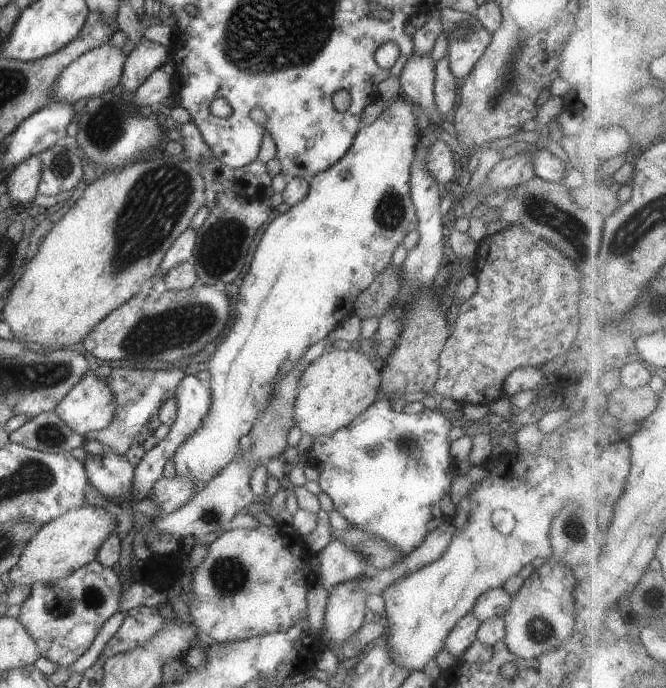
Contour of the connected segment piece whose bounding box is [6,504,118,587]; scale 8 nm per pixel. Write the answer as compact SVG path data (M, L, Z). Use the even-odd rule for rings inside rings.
M86 504L78 510L66 512L56 520L41 526L38 532L30 538L16 566L9 571L6 581L14 586L31 587L36 582L48 584L54 580L68 578L82 566L95 561L104 540L110 534L117 532L117 527L118 520L104 508L95 508Z

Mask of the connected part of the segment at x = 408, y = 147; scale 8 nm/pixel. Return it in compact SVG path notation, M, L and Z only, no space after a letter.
M399 95L393 98L390 101L390 106L385 111L382 111L382 114L376 118L375 122L372 122L370 125L364 125L362 130L356 134L352 146L336 162L336 165L328 168L328 170L324 170L324 172L320 172L320 174L316 174L316 176L309 180L309 192L306 194L306 198L302 198L296 206L292 206L288 212L282 213L268 224L266 232L264 232L262 240L260 240L260 244L258 244L258 248L254 252L254 258L252 258L252 264L248 268L248 274L242 280L240 296L238 296L238 302L234 306L236 314L234 314L232 326L230 326L230 334L226 332L222 336L220 344L214 350L213 359L208 362L208 372L212 376L208 384L210 392L212 392L212 406L208 410L208 418L204 418L202 426L176 450L172 458L172 462L176 463L174 464L176 475L188 476L194 484L199 486L199 490L204 488L206 484L209 484L212 478L217 476L228 462L232 462L240 454L238 444L240 438L249 435L250 430L252 430L252 424L256 422L258 414L268 406L272 390L274 390L276 382L280 380L280 376L286 374L288 370L292 370L294 364L298 362L298 358L302 358L304 352L312 344L316 344L316 342L328 337L330 332L335 330L342 321L354 314L353 304L357 300L357 297L374 282L380 272L383 272L392 263L393 253L402 245L404 238L418 228L416 210L412 201L412 188L409 182L412 162L416 158L417 142L421 137L416 114L412 111L414 110L414 105L406 96Z

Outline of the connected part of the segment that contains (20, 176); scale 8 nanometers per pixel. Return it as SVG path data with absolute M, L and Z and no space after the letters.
M37 155L30 156L12 170L8 182L1 189L10 195L12 202L19 203L24 209L30 209L37 196L41 178L42 162Z

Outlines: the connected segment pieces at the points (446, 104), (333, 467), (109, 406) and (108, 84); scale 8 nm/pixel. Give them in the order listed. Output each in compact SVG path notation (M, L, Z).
M446 54L436 62L433 86L435 106L442 116L445 116L456 102L456 97L458 96L458 85L456 83L457 78L450 70L449 56Z
M378 392L378 398L372 406L367 410L364 410L359 416L354 418L353 422L350 422L348 426L343 427L341 430L336 430L331 436L325 435L316 437L312 448L308 451L307 465L318 469L320 478L318 478L318 485L321 492L325 492L334 504L334 510L339 512L352 528L358 528L358 530L366 530L382 540L386 540L390 546L394 546L400 554L410 555L414 553L414 550L424 542L428 537L428 534L432 533L432 530L436 530L438 526L446 520L442 510L440 510L440 500L450 493L450 486L452 482L452 474L456 474L456 464L450 459L450 428L454 423L451 420L447 420L438 410L430 410L423 407L419 407L418 413L406 414L406 412L396 412L392 410L392 401L394 397L386 396L386 394L380 394Z
M90 371L90 374L86 374L80 383L69 390L64 400L56 406L55 412L70 430L85 437L91 431L101 432L106 429L112 422L114 408L116 408L116 400L114 400L110 386Z
M112 43L93 48L91 51L79 56L72 61L61 73L53 87L53 100L66 101L80 105L82 100L90 96L100 96L111 92L115 86L120 84L123 73L124 61L127 54Z

